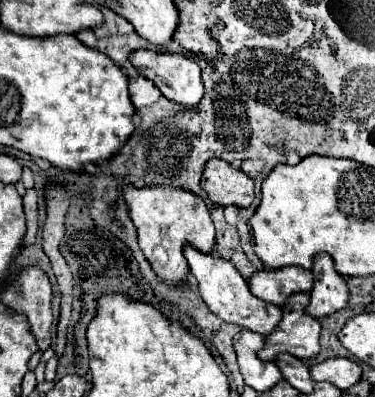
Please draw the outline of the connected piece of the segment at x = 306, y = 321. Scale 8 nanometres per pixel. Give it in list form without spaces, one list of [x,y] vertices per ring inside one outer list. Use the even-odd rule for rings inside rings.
[[[296,293],[288,297],[288,303],[284,303],[282,307],[282,319],[276,331],[264,337],[266,345],[258,353],[262,361],[274,361],[278,353],[290,353],[298,359],[318,355],[320,323],[318,319],[304,313],[306,305],[308,305],[306,293]]]

